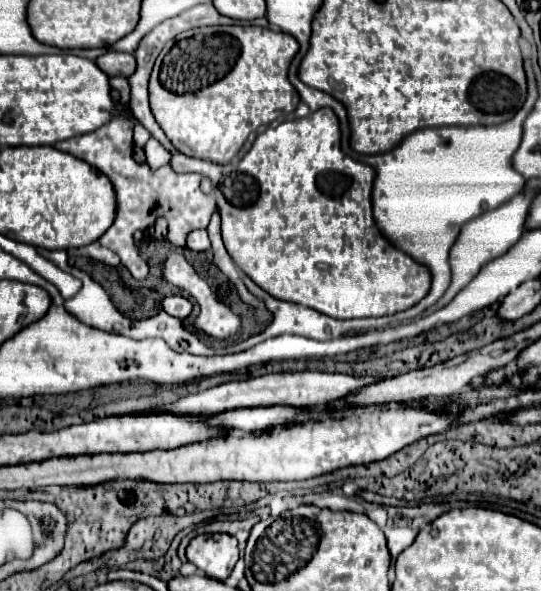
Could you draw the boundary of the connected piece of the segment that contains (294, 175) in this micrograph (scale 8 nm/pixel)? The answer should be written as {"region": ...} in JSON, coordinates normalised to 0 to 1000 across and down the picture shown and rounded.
{"region":[[[590,184],[560,201],[494,218],[475,228],[468,249],[438,279],[401,279],[323,259],[316,283],[327,293],[357,289],[390,303],[420,428],[482,489],[512,506],[579,519],[616,540],[660,540],[749,526],[797,489],[793,455],[715,408],[693,381],[686,354],[693,286],[630,255],[630,222],[616,184]]]}

